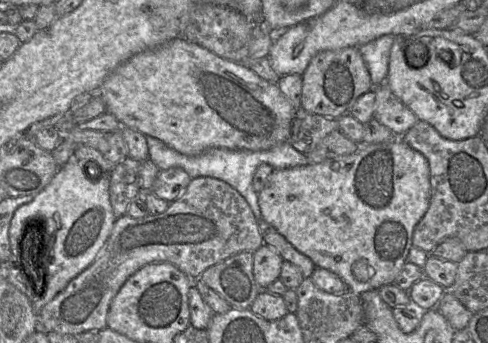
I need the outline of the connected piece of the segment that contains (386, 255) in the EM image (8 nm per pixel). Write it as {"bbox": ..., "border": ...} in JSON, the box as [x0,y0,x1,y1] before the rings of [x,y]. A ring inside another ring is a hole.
{"bbox":[258,137,430,295],"border":[[[400,137],[377,144],[360,143],[358,149],[349,155],[327,159],[320,163],[309,163],[285,169],[273,169],[264,188],[258,193],[258,203],[262,219],[273,226],[296,250],[310,258],[315,267],[324,268],[338,275],[346,283],[348,291],[360,295],[365,291],[377,290],[383,285],[393,284],[402,267],[407,262],[407,256],[412,247],[414,228],[424,216],[430,204],[429,164],[423,154],[410,147]],[[359,259],[365,260],[369,266],[370,279],[366,282],[358,281],[352,272],[353,263]]]}

